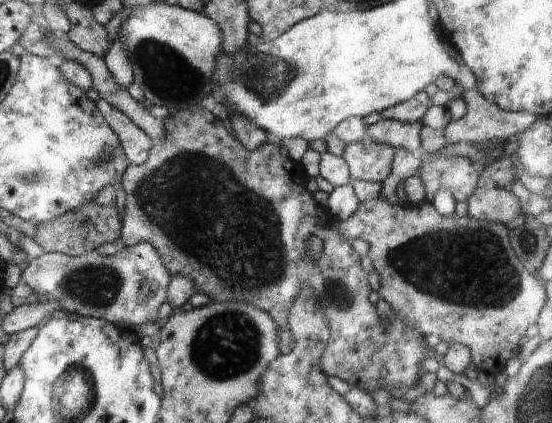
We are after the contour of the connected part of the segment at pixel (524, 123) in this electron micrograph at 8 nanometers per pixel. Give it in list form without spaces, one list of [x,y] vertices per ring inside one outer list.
[[[468,89],[462,93],[467,106],[467,113],[460,120],[452,119],[442,130],[447,144],[458,144],[458,142],[479,142],[505,141],[510,136],[520,135],[527,128],[532,126],[536,116],[524,111],[505,111],[496,103],[484,98],[478,89]]]

